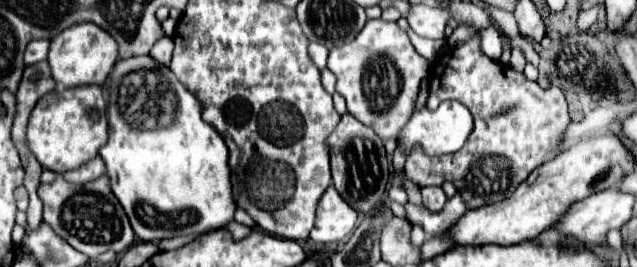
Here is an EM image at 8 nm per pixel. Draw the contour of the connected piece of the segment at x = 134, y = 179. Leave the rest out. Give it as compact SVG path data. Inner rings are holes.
M150 55L120 59L112 73L108 75L104 83L104 91L108 93L108 125L110 125L110 139L100 149L100 157L106 163L106 175L110 177L110 185L118 201L122 203L134 233L142 241L162 241L176 235L190 235L190 233L202 233L224 227L228 221L232 221L236 203L232 197L232 185L230 185L230 167L228 167L228 149L222 139L222 135L202 119L202 105L198 103L196 95L190 93L174 75L168 73L160 63L154 63ZM132 73L158 73L162 75L166 87L172 91L176 99L176 109L172 123L158 129L138 129L132 127L120 109L120 97L128 97L124 93L126 79Z

